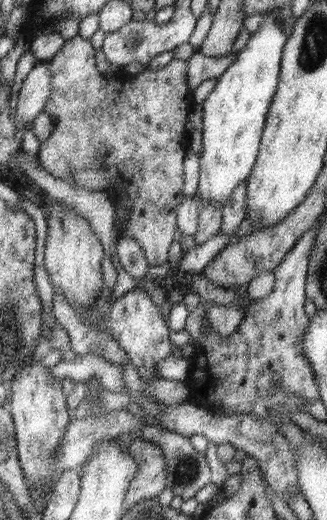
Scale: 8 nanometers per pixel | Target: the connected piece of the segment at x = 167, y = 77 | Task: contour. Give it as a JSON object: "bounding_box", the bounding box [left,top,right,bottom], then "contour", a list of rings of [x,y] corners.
{"bounding_box":[39,34,191,266],"contour":[[[76,34],[64,45],[59,54],[51,59],[50,68],[54,72],[53,92],[44,112],[54,118],[54,131],[41,144],[39,162],[53,176],[74,184],[75,171],[93,169],[105,173],[107,193],[116,201],[125,198],[132,203],[132,212],[125,218],[122,237],[134,238],[148,258],[151,266],[166,264],[170,249],[178,241],[178,210],[182,209],[184,196],[184,158],[186,158],[186,121],[191,111],[191,93],[188,85],[186,60],[174,59],[168,66],[152,70],[146,67],[132,80],[108,80],[106,74],[94,64],[94,45],[91,39]]]}

